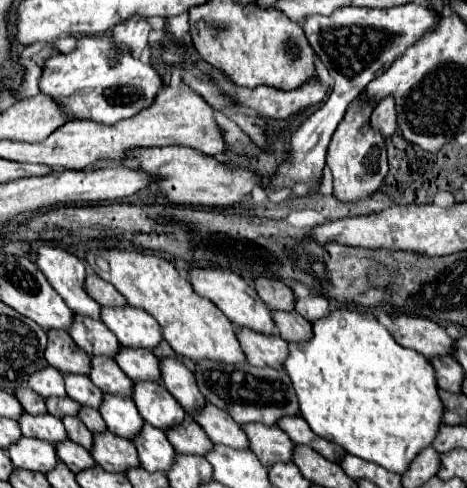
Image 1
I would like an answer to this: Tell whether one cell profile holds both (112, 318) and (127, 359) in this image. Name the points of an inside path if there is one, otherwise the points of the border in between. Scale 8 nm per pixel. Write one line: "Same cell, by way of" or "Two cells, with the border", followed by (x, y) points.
Two cells, with the border (121, 346), (132, 349), (144, 348), (153, 351)

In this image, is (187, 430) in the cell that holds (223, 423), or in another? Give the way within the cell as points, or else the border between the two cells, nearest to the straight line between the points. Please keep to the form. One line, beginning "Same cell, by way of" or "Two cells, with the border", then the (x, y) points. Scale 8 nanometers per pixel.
Two cells, with the border (191, 415), (193, 420), (202, 426), (206, 435), (215, 444)

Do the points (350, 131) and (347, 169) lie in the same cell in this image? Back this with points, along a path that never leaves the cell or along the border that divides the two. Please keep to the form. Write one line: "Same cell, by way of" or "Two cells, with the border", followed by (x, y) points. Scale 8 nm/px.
Same cell, by way of (345, 152)

